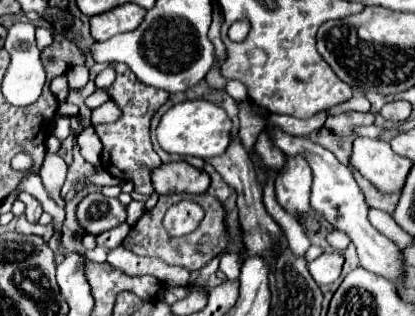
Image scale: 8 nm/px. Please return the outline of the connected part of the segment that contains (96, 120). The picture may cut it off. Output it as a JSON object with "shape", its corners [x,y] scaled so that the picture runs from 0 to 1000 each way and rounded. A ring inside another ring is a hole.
{"shape":[[[260,316],[260,323],[251,323],[241,342],[222,348],[222,392],[227,392],[227,399],[231,399],[231,392],[275,386],[275,380],[284,380],[284,373],[289,373],[289,348],[284,348],[284,335],[280,335],[270,316]]]}

